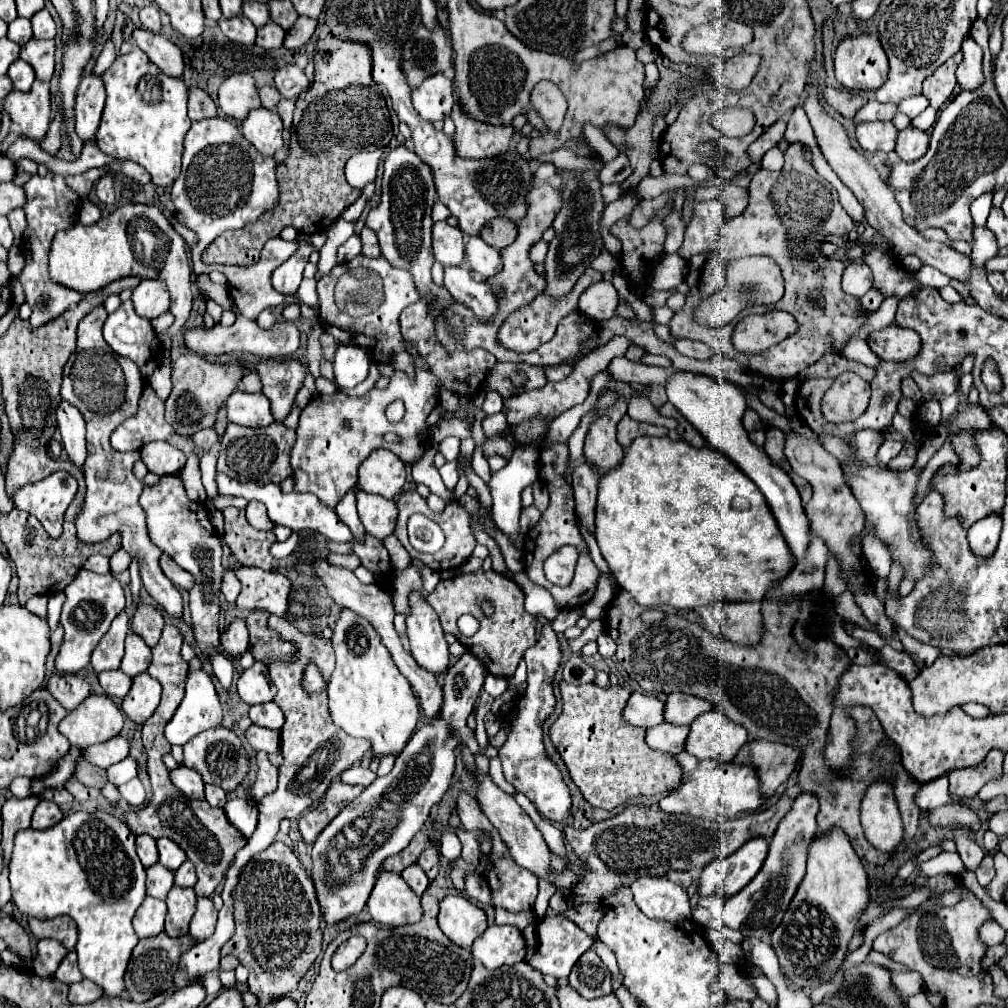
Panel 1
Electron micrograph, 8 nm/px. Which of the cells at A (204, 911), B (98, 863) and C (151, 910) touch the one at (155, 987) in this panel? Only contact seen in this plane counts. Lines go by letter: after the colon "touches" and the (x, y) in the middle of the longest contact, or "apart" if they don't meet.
A: touches (192, 936)
B: touches (127, 964)
C: touches (151, 936)

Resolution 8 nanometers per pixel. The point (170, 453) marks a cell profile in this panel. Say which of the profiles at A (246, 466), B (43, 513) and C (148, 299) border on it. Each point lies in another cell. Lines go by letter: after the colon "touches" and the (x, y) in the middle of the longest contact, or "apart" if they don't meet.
A: apart
B: apart
C: apart

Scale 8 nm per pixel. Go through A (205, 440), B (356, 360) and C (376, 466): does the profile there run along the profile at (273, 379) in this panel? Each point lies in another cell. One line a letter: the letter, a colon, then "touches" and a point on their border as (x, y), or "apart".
A: apart
B: apart
C: apart

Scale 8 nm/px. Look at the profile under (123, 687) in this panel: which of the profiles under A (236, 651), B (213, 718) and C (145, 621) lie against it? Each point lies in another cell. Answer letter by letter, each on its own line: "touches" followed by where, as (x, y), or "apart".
A: apart
B: apart
C: apart

